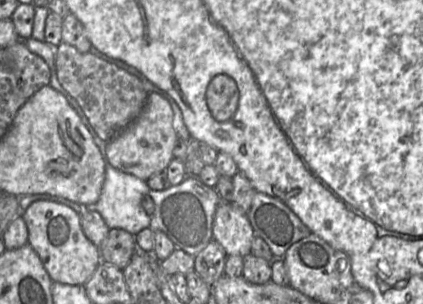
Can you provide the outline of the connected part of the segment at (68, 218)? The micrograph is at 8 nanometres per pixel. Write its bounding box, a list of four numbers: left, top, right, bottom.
[21,200,101,285]

